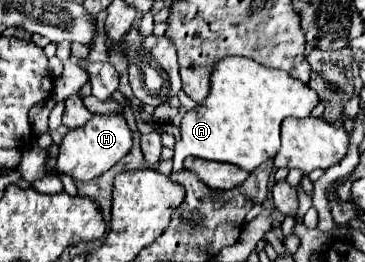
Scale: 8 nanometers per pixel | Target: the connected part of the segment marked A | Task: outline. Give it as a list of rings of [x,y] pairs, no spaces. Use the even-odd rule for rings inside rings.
[[[225,56],[211,72],[209,96],[185,112],[181,120],[181,138],[173,148],[173,170],[181,170],[187,156],[197,156],[239,164],[239,168],[253,172],[253,150],[279,146],[279,126],[283,118],[305,118],[317,102],[319,96],[287,72],[267,68],[245,56]]]

